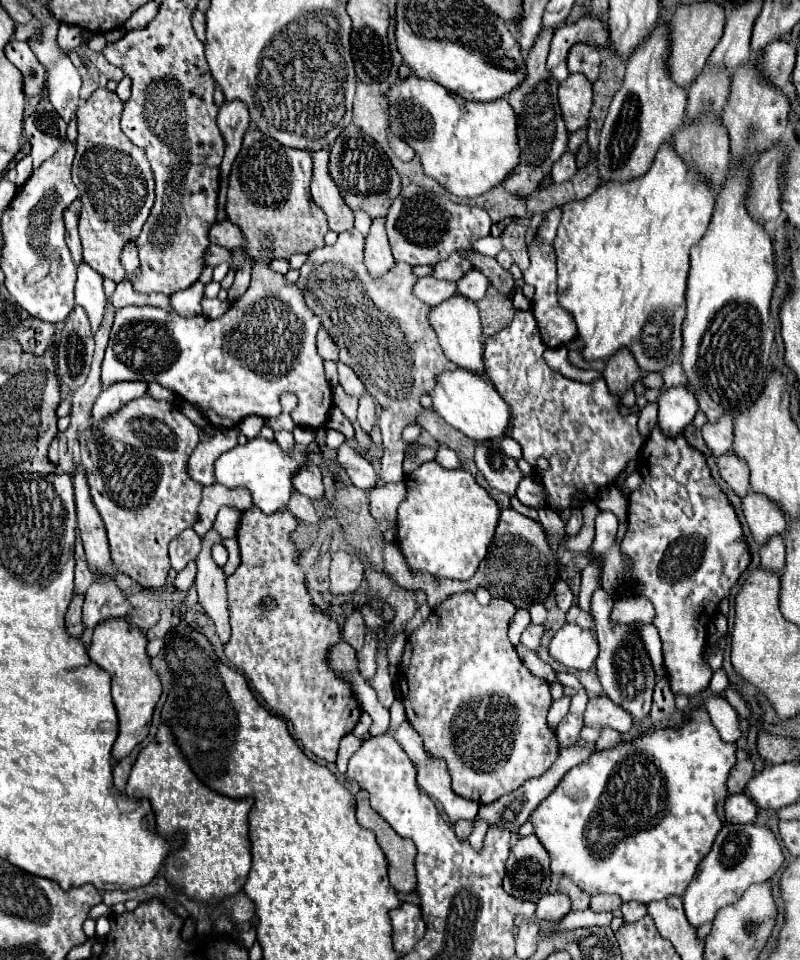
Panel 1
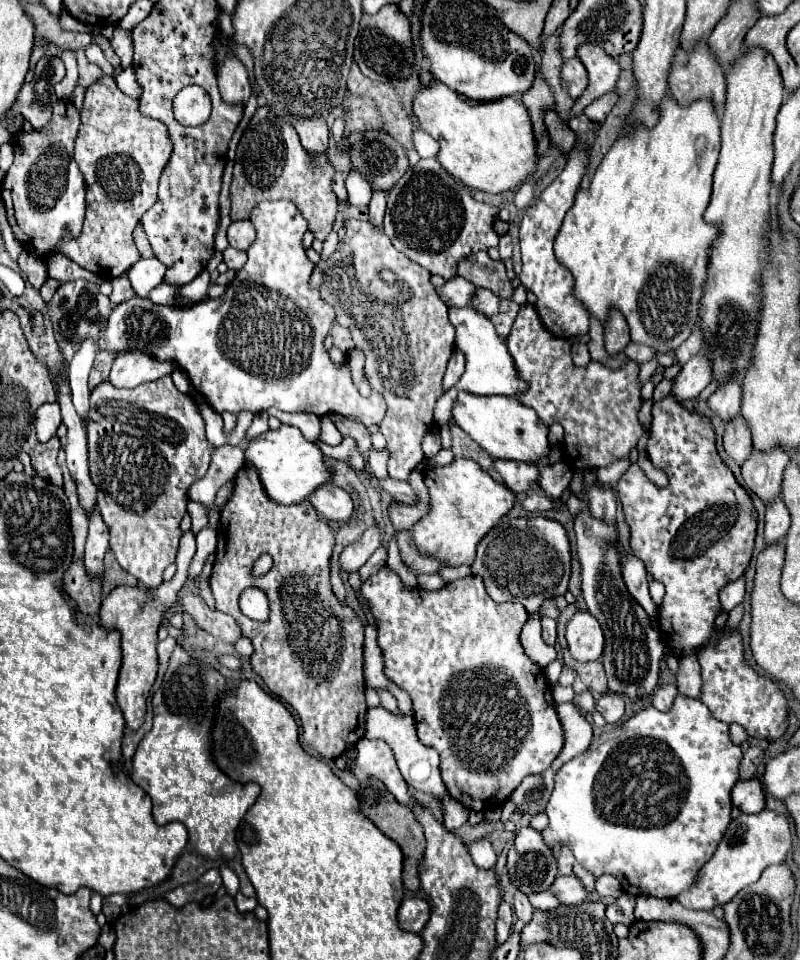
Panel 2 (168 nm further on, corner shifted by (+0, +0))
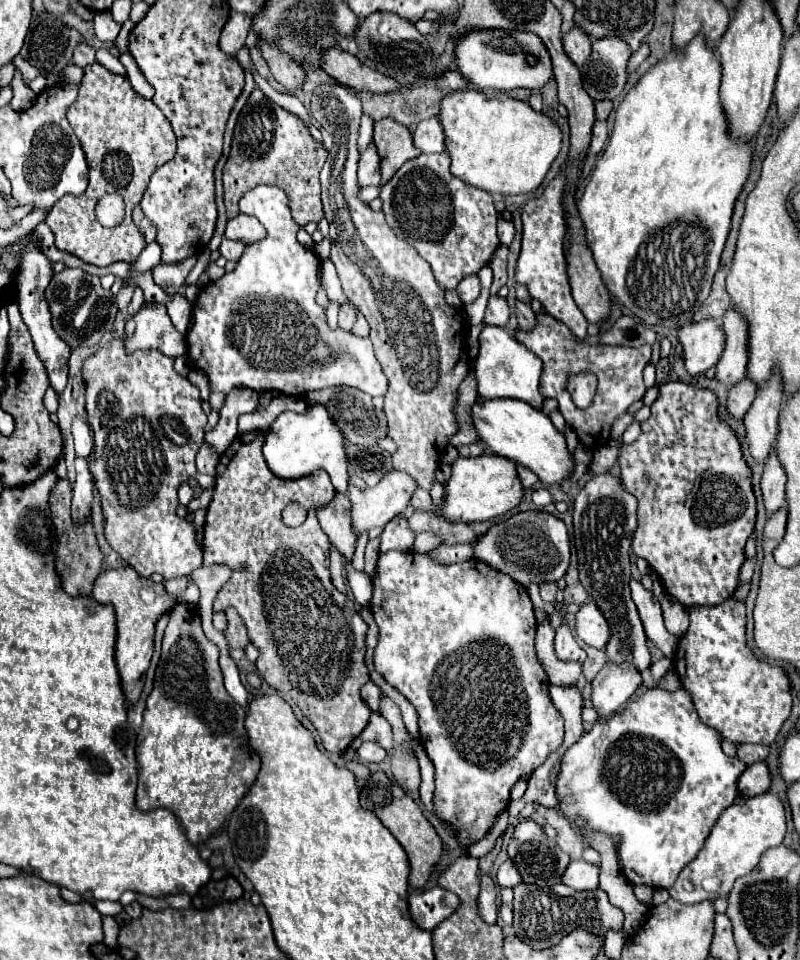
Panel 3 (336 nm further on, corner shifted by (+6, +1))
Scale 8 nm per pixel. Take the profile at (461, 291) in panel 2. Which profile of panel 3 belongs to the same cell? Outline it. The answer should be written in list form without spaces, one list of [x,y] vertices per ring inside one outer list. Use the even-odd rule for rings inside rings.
[[[472,274],[472,276],[464,278],[464,280],[458,284],[456,292],[458,292],[462,304],[472,304],[472,302],[478,298],[478,294],[480,294],[480,280],[478,280],[478,276]]]

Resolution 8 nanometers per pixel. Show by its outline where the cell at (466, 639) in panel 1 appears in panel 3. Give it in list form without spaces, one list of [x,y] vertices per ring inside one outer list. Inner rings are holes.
[[[384,552],[378,558],[376,574],[374,574],[374,598],[370,604],[374,622],[378,626],[378,646],[374,650],[374,668],[384,676],[384,680],[402,692],[418,712],[420,718],[420,742],[436,768],[436,790],[434,790],[434,808],[436,814],[452,824],[456,830],[456,840],[462,850],[468,848],[470,842],[480,840],[492,826],[494,818],[508,806],[510,788],[520,780],[528,778],[554,750],[558,750],[564,742],[564,718],[554,710],[554,704],[548,696],[548,678],[536,658],[534,636],[536,636],[536,618],[528,592],[514,580],[504,578],[496,570],[490,570],[486,564],[478,560],[466,560],[452,566],[442,566],[430,560],[428,554],[412,554],[412,552]]]

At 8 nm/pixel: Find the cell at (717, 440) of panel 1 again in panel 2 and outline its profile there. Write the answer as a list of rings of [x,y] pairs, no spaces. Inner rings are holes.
[[[730,379],[730,383],[724,383],[724,387],[718,387],[710,395],[708,405],[728,423],[732,417],[740,413],[740,399],[742,399],[742,385],[738,379]]]

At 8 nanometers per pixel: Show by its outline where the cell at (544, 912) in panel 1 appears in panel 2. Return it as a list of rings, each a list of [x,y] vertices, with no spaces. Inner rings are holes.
[[[558,875],[556,881],[552,883],[550,891],[554,895],[558,895],[560,903],[564,905],[576,905],[576,903],[582,903],[586,897],[588,897],[588,891],[586,887],[582,885],[582,881],[574,875]]]

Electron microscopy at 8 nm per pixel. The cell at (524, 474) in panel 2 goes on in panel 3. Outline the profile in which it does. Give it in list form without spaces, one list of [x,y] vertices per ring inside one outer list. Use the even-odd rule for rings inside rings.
[[[516,466],[518,470],[518,478],[522,482],[522,486],[528,490],[528,488],[534,488],[534,484],[538,482],[538,476],[532,472],[532,470],[526,470],[524,466]]]

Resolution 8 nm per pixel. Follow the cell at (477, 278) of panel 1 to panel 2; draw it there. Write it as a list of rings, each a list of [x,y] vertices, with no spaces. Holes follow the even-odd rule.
[[[478,289],[476,297],[472,301],[472,307],[486,317],[494,317],[500,307],[500,297],[494,295],[490,289]]]

